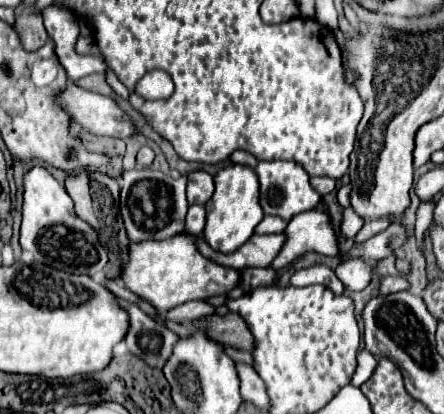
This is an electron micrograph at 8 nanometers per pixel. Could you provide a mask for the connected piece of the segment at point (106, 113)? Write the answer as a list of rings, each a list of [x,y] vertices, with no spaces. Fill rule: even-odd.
[[[69,84],[55,98],[59,100],[61,108],[67,110],[73,120],[79,118],[79,124],[91,134],[127,140],[137,132],[127,114],[109,96],[97,96],[93,92],[77,90],[75,84]]]

